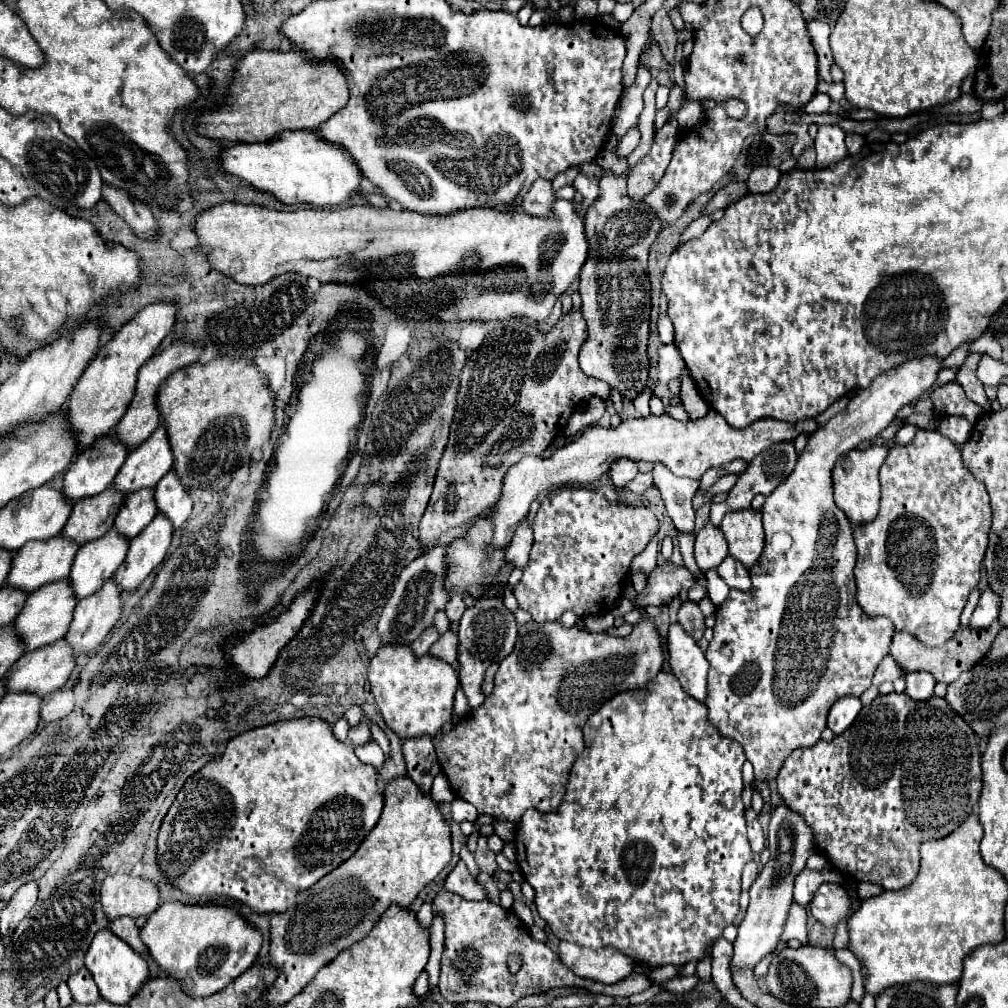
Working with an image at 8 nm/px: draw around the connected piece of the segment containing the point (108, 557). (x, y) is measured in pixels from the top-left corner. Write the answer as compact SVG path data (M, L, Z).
M115 527L107 531L95 543L85 543L79 549L75 563L71 567L71 585L79 599L95 593L105 579L113 577L119 565L123 563L129 549L129 539L123 537Z

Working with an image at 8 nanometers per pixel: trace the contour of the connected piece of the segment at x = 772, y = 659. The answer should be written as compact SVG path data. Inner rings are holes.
M923 355L875 377L871 387L857 391L857 395L849 399L843 413L835 415L829 423L809 435L795 471L765 499L765 549L749 569L751 589L731 589L725 603L717 607L717 623L713 627L715 635L705 651L707 661L711 663L709 697L705 701L709 707L709 719L723 735L741 743L747 759L753 763L755 781L773 781L793 749L811 747L819 741L821 731L827 727L831 705L845 695L861 697L861 693L869 689L877 665L889 653L891 637L895 633L893 623L887 617L865 615L855 601L853 565L857 551L853 529L847 515L835 507L831 471L841 455L855 449L861 441L875 439L905 405L931 391L941 369L941 357Z

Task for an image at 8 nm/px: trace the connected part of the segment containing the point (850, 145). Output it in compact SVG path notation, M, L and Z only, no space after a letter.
M847 133L847 139L845 139L845 143L847 143L847 149L849 149L849 153L851 153L851 155L855 155L855 153L859 153L859 149L863 147L865 139L863 139L861 135L857 135L857 133Z

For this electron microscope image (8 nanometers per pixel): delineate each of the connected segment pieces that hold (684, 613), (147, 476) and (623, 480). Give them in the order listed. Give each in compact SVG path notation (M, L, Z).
M685 601L681 607L679 607L679 623L681 627L695 639L699 641L703 637L703 631L705 631L705 625L703 625L703 613L699 611L699 605L695 601Z
M161 421L161 425L151 433L151 437L145 439L143 445L135 449L135 453L129 453L127 461L123 463L123 467L119 469L119 473L113 481L113 487L121 493L133 493L133 491L139 491L143 487L155 487L155 483L159 483L159 479L167 473L167 469L171 465L173 465L173 451L171 451L169 437L167 437L167 431L165 431L163 421Z
M619 459L617 463L613 463L611 465L611 471L607 473L611 479L613 479L613 483L617 485L617 487L625 487L631 479L635 479L635 475L639 473L639 469L637 469L637 463L633 461L633 459Z

